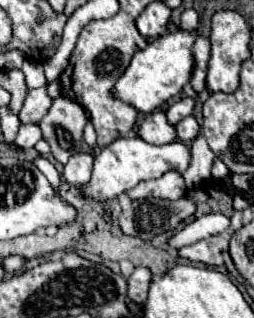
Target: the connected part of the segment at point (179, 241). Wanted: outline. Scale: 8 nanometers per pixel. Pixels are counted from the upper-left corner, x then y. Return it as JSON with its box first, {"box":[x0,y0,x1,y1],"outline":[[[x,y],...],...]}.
{"box":[168,214,230,250],"outline":[[[206,214],[206,216],[198,218],[198,220],[194,220],[192,224],[188,224],[184,230],[176,232],[168,240],[168,246],[180,250],[180,248],[190,246],[190,244],[194,244],[198,240],[204,240],[204,238],[210,238],[214,234],[220,234],[228,226],[230,226],[230,218],[226,218],[224,214]]]}

